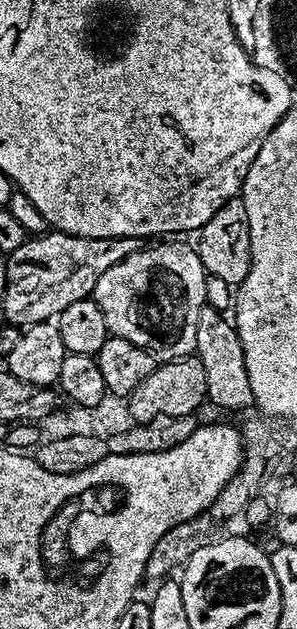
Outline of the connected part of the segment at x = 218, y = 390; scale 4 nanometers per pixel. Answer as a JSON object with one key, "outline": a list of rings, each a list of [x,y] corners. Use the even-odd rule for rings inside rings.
{"outline":[[[208,304],[199,312],[199,324],[195,328],[195,357],[203,364],[203,376],[207,380],[206,399],[225,410],[237,410],[240,406],[254,405],[251,380],[247,376],[247,360],[243,356],[243,344],[237,328],[222,311]]]}

